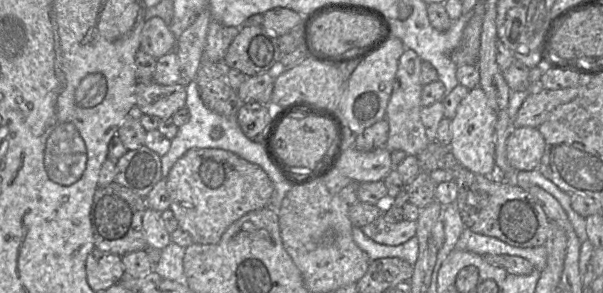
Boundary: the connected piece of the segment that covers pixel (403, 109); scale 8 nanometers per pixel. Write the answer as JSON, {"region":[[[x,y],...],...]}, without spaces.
{"region":[[[406,49],[399,58],[394,88],[384,118],[389,124],[388,139],[384,147],[390,152],[401,150],[409,156],[417,156],[429,144],[420,117],[423,88],[420,77],[422,62],[423,60],[411,49]]]}

